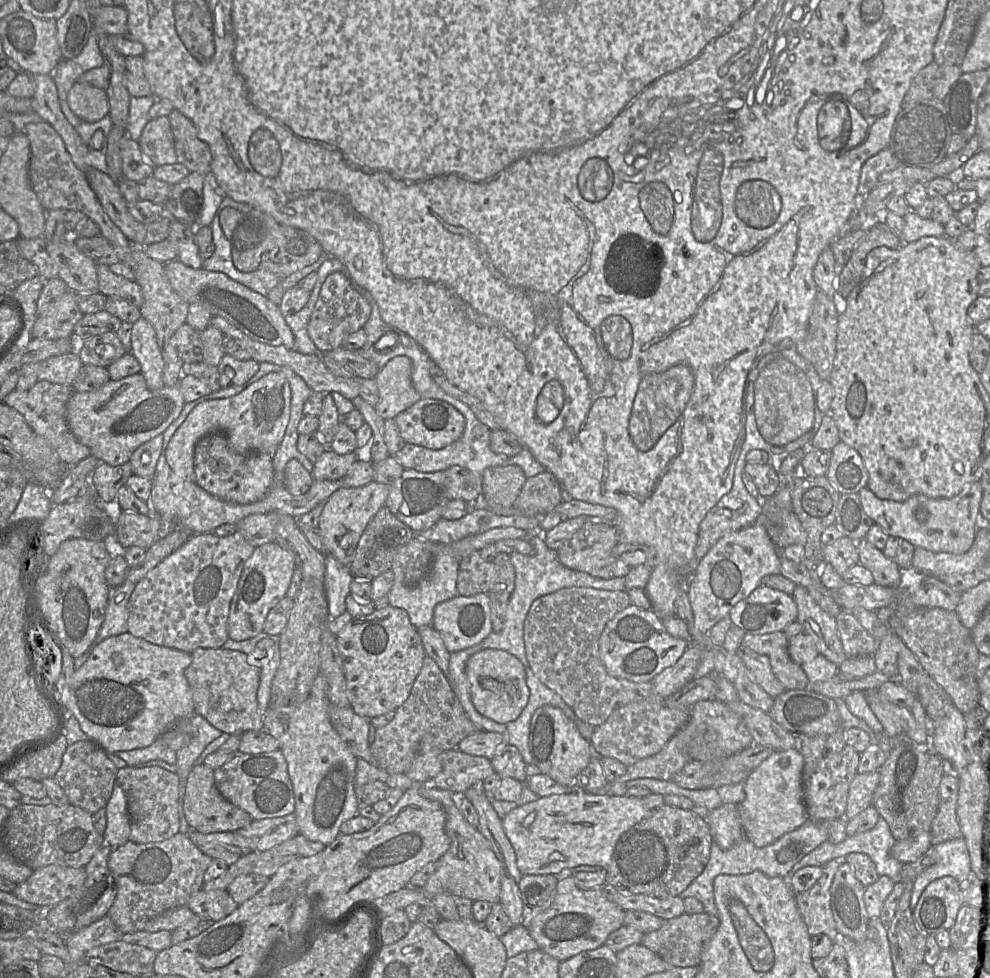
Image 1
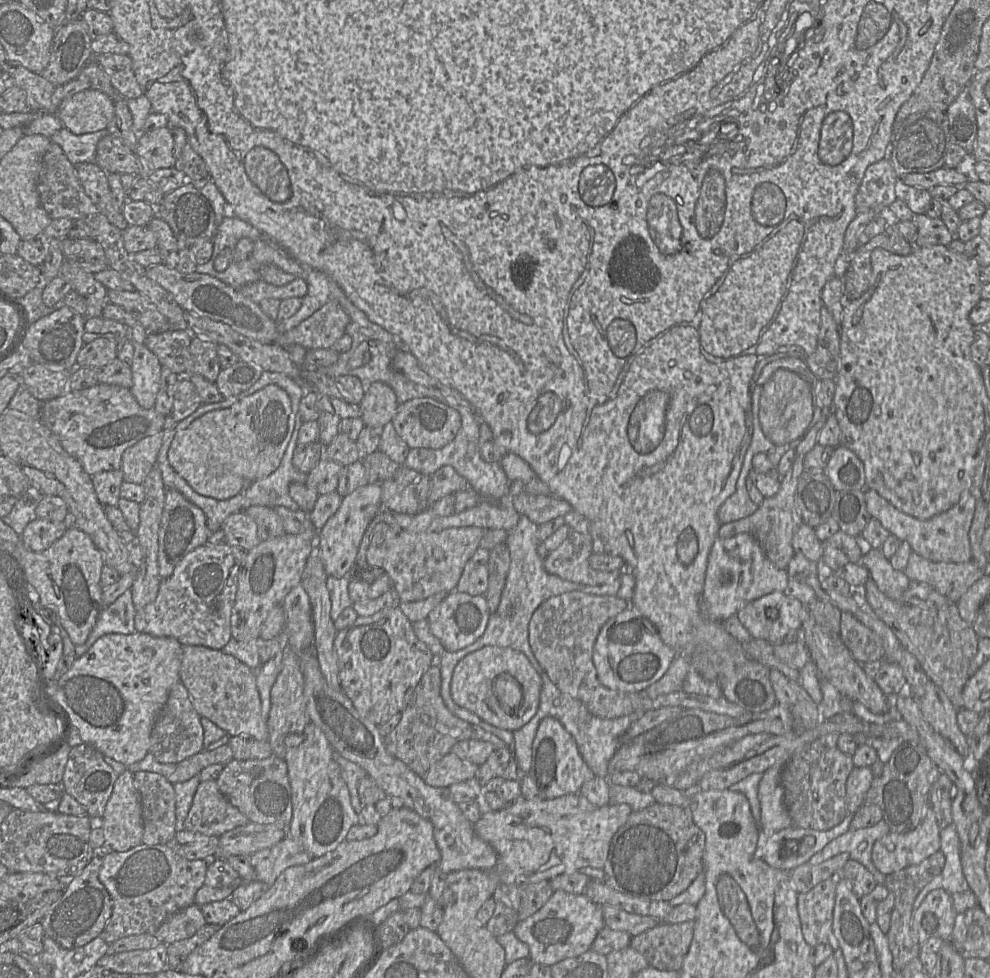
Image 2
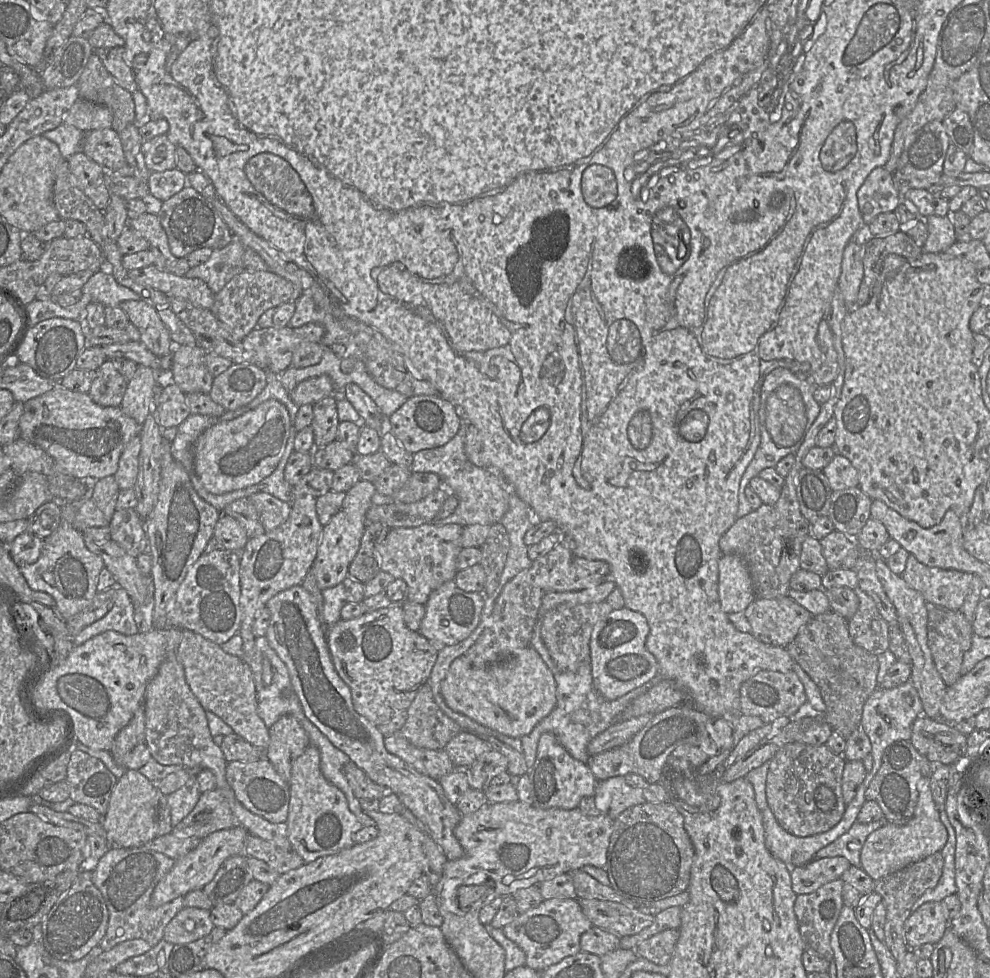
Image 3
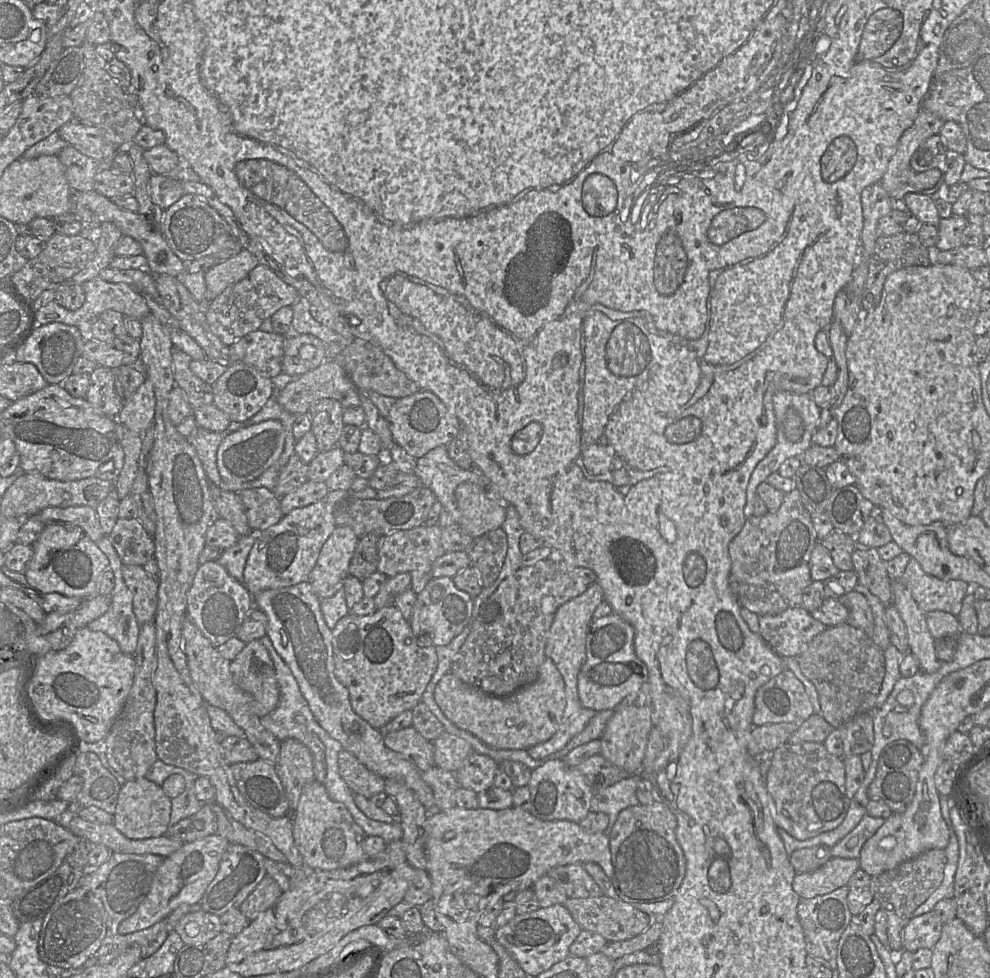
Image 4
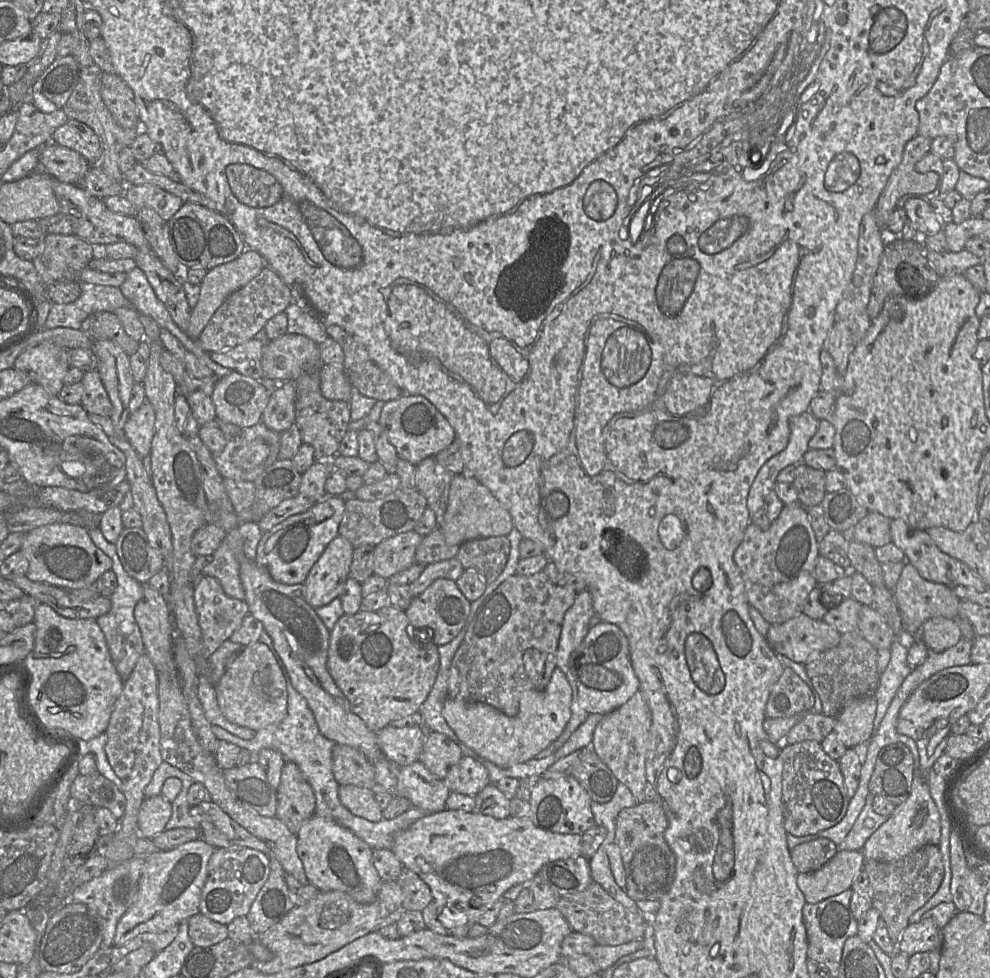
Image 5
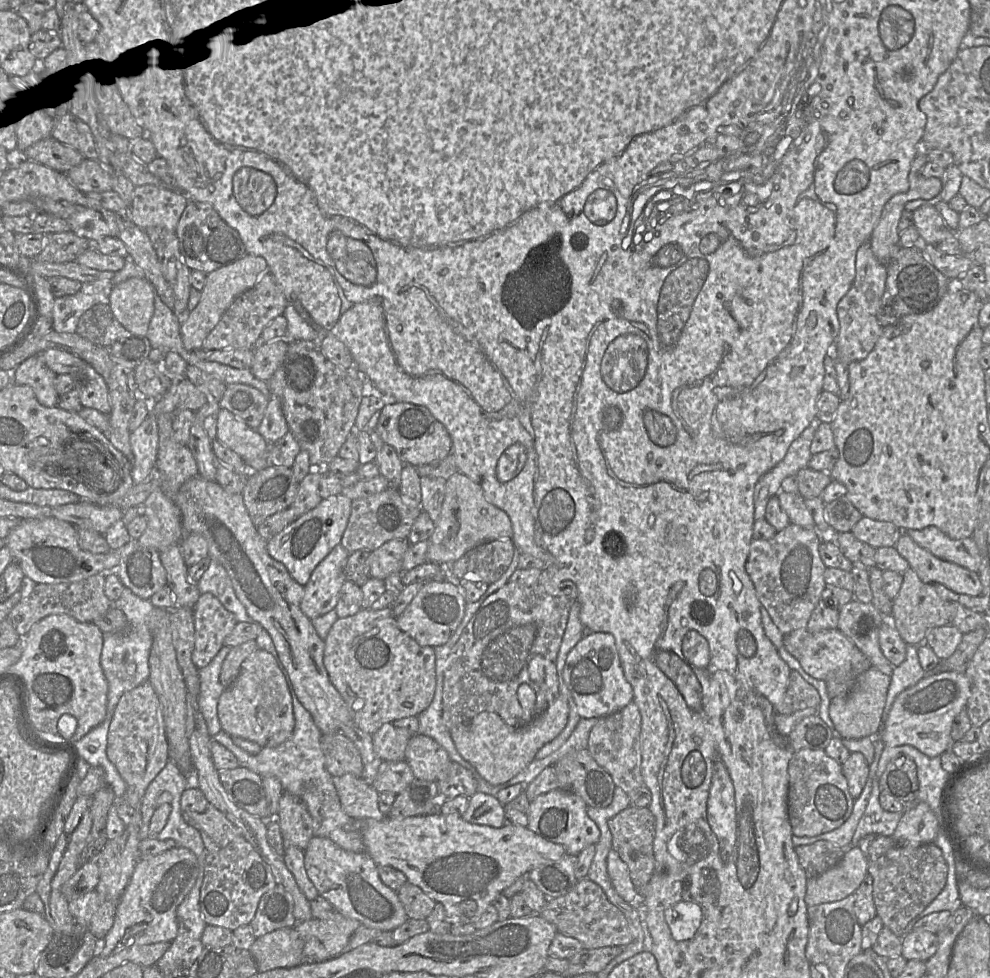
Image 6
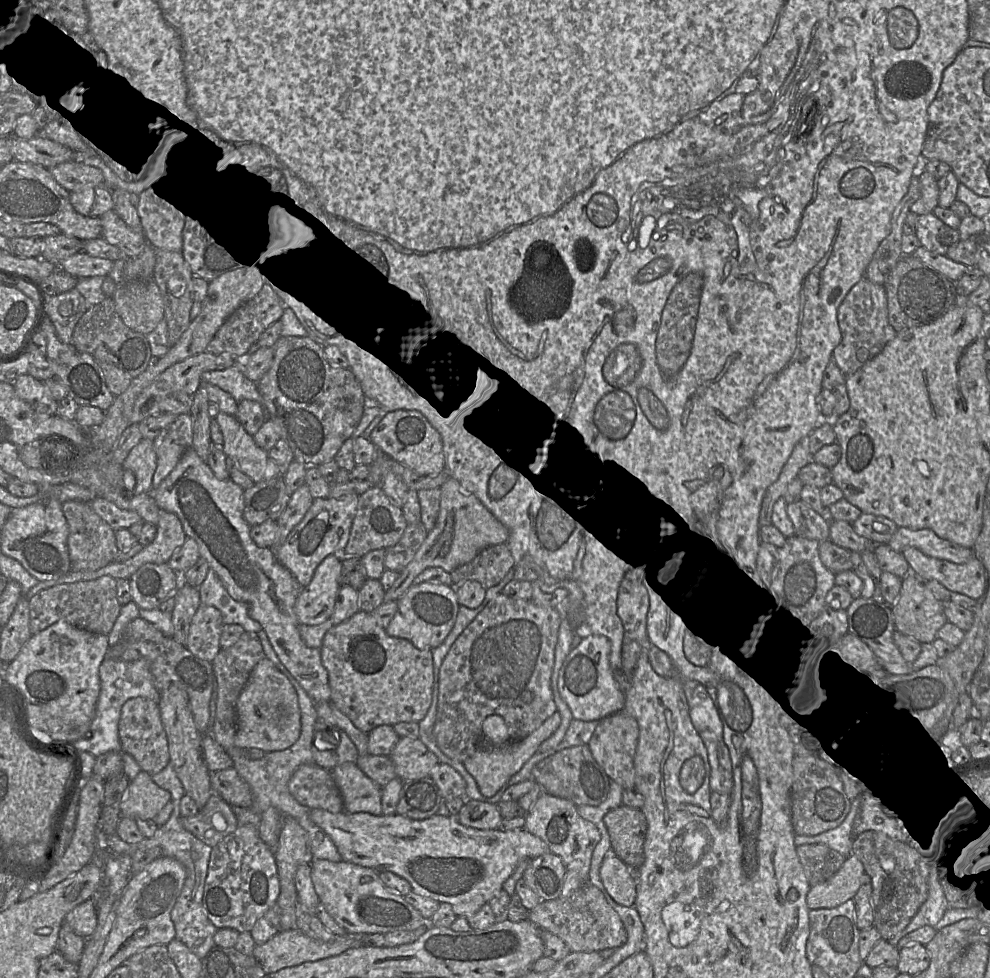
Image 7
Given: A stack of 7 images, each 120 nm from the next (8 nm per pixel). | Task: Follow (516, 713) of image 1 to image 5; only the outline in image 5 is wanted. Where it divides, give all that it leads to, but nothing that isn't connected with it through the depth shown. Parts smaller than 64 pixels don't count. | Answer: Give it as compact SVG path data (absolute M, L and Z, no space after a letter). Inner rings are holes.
M556 666L544 690L521 693L519 712L509 717L498 709L479 702L446 698L442 714L458 739L480 757L507 768L524 763L550 746L564 731L571 717L572 690L563 671Z

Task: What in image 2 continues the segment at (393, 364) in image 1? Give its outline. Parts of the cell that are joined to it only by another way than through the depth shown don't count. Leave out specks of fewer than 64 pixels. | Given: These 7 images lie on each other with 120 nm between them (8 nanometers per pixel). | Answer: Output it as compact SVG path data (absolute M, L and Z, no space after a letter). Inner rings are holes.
M376 381L366 390L359 404L360 417L365 426L382 428L392 420L398 405L394 390Z

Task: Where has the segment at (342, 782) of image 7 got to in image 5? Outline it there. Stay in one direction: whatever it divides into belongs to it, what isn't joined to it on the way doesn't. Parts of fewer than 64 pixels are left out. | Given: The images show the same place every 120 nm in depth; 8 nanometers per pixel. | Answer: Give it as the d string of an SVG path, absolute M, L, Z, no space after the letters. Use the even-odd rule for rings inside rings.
M340 785L338 796L341 804L353 815L370 822L379 822L383 819L383 810L376 803L371 789Z

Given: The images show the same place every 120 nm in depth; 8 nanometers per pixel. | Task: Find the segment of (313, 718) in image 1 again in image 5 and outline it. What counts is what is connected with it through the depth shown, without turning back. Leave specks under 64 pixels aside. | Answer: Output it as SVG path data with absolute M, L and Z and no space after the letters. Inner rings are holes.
M313 815L297 833L297 854L308 882L319 891L341 891L361 904L373 902L382 880L372 862L373 849L338 823Z

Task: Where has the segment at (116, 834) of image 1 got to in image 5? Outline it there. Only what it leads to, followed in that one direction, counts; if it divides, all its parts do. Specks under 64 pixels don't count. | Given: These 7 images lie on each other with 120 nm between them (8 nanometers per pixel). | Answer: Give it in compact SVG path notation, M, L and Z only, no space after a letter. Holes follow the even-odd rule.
M162 794L145 797L138 814L138 831L141 836L153 838L165 830L172 815L172 803Z

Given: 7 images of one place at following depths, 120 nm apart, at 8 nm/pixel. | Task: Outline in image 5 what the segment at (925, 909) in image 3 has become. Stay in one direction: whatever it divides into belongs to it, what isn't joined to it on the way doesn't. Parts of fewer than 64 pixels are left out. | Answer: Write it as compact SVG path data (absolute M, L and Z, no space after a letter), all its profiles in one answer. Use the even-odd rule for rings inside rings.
M921 919L908 924L897 943L897 951L910 957L918 952L930 952L938 946L941 949L941 930L932 920Z

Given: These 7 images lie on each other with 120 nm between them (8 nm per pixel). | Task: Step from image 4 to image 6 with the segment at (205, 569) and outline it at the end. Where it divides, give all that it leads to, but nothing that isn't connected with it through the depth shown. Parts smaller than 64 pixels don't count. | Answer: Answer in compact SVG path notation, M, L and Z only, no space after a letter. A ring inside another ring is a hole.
M202 593L194 607L195 642L192 661L198 669L208 665L237 624L233 613L211 593Z

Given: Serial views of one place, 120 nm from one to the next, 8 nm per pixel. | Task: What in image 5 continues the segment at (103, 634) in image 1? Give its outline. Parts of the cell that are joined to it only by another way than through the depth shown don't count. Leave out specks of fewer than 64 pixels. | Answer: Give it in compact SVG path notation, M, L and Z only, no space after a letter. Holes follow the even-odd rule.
M99 527L89 528L88 531L94 544L112 559L113 565L111 570L115 572L118 580L118 586L110 597L110 611L98 617L96 622L106 637L112 662L118 674L125 682L130 677L138 659L145 653L142 634L134 616L135 606L143 596L143 585L126 572L119 559L116 545L105 539Z

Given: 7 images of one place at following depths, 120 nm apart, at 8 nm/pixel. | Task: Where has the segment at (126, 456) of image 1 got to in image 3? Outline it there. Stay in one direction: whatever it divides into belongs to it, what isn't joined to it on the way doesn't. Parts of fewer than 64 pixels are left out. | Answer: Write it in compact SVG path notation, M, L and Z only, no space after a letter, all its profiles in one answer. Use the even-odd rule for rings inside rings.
M60 382L48 392L24 402L19 421L20 437L44 450L54 460L57 471L86 482L114 476L125 446L139 435L140 429L141 425L124 414L120 407L98 405L88 393L66 389Z

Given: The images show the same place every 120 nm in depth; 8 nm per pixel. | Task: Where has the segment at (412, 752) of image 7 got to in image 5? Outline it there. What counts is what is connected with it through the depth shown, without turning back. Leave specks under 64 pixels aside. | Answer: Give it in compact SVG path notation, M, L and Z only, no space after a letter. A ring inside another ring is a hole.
M426 732L419 758L434 776L444 780L450 769L463 757L460 746L439 732Z

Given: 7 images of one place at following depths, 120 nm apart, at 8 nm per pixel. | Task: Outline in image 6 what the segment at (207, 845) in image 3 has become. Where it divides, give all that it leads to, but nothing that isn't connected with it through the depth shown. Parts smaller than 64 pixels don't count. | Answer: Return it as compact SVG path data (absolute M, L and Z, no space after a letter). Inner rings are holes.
M184 847L140 858L117 904L114 923L104 937L105 945L100 955L107 957L133 946L172 942L178 932L177 907L193 888L198 874L197 857Z

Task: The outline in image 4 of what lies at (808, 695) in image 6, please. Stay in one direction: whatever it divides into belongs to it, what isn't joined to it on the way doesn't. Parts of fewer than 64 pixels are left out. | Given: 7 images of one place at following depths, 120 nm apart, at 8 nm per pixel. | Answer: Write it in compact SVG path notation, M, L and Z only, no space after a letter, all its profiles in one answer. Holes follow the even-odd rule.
M785 669L757 690L752 724L803 723L811 715L813 706L803 684Z

